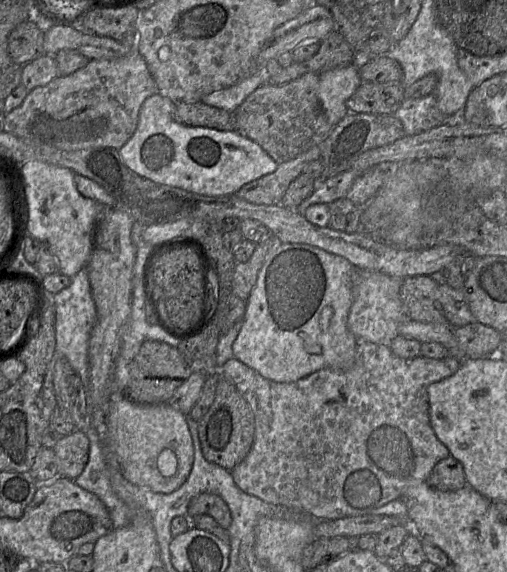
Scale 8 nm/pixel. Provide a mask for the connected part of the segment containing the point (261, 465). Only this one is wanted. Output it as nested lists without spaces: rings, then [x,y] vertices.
[[[358,339],[358,344],[356,348],[356,355],[355,355],[355,363],[354,365],[348,369],[348,370],[340,370],[340,369],[334,369],[334,368],[325,368],[318,370],[304,378],[301,378],[295,382],[292,383],[279,383],[279,382],[274,382],[269,379],[264,378],[261,376],[258,372],[253,370],[252,368],[248,367],[247,365],[243,364],[241,361],[238,359],[232,358],[229,359],[219,370],[218,373],[220,376],[224,377],[227,381],[232,383],[238,392],[243,396],[243,398],[247,401],[250,409],[252,410],[254,414],[254,422],[255,422],[255,436],[254,436],[254,442],[252,445],[251,450],[247,454],[247,456],[232,470],[232,476],[235,484],[239,489],[241,489],[243,492],[258,497],[259,499],[276,505],[276,506],[281,506],[289,511],[292,511],[291,513],[302,513],[302,514],[308,514],[312,515],[311,517],[316,517],[318,519],[328,519],[328,520],[336,520],[336,519],[341,519],[344,517],[356,517],[360,515],[365,515],[365,514],[371,514],[372,511],[376,508],[379,508],[385,504],[387,504],[390,501],[393,501],[395,499],[401,498],[403,491],[415,484],[419,484],[420,482],[426,481],[432,472],[432,469],[434,466],[441,460],[445,459],[446,457],[450,456],[450,451],[449,449],[438,439],[436,436],[430,422],[430,413],[429,413],[429,396],[428,396],[428,386],[433,383],[440,381],[444,378],[447,378],[459,369],[461,365],[461,360],[454,358],[452,356],[448,356],[445,358],[430,358],[430,357],[425,357],[425,356],[417,356],[414,358],[401,358],[396,356],[390,346],[388,344],[379,344],[379,343],[374,343],[370,341],[365,341],[365,340],[359,340]]]

